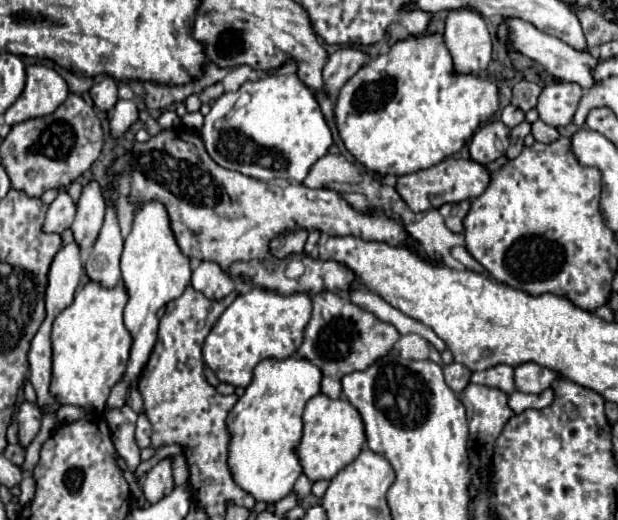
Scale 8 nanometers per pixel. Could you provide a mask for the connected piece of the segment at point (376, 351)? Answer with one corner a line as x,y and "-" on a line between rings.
323,290
313,294
311,302
313,316
305,328
303,344
297,350
297,356
307,358
309,362
321,368
321,392
325,396
341,398
341,376
355,370
365,370
369,368
369,364
375,364
381,356
387,356
395,348
399,332
393,324
383,322
375,314
351,304
343,294

